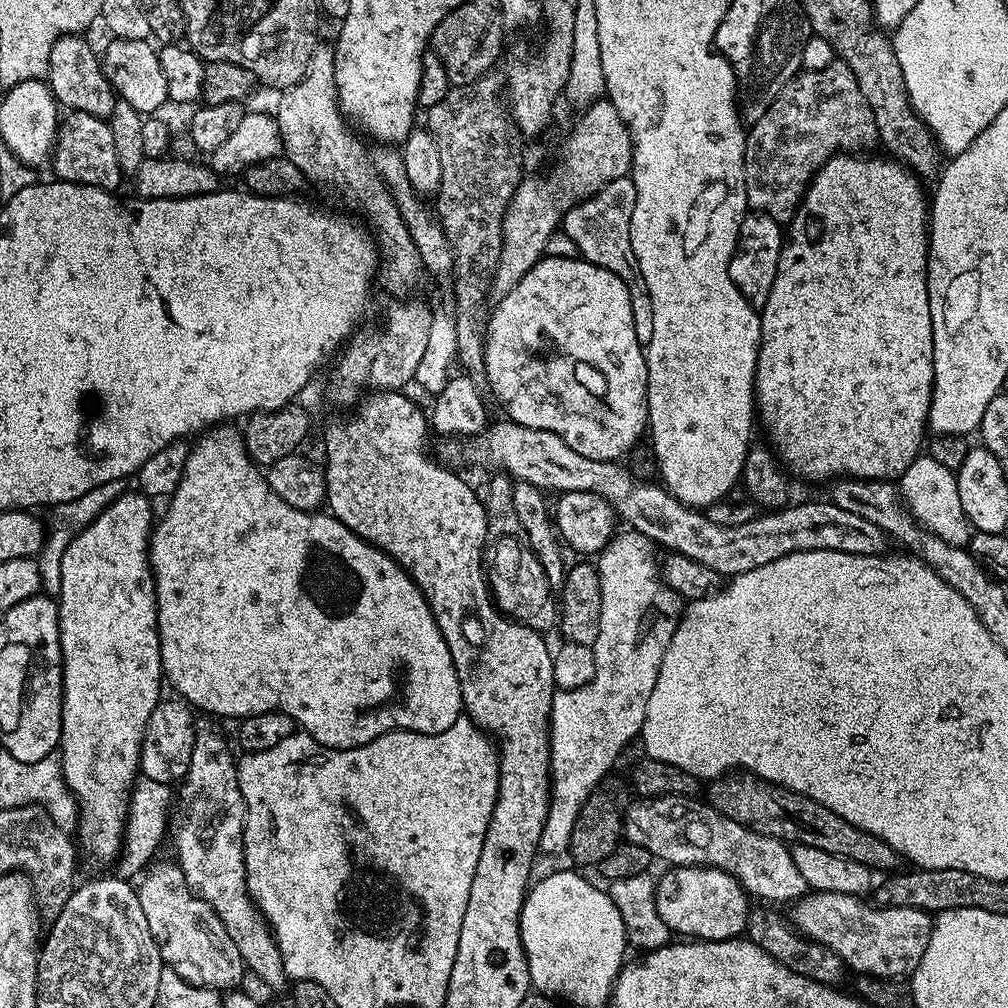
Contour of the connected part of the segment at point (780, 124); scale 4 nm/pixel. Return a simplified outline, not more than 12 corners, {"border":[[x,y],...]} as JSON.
{"border":[[843,62],[801,70],[747,129],[746,198],[787,225],[831,156],[877,147]]}

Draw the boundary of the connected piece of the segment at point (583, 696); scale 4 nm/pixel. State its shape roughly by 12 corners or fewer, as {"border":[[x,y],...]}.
{"border":[[653,541],[598,556],[591,684],[552,695],[540,852],[574,822],[646,702],[682,615]]}

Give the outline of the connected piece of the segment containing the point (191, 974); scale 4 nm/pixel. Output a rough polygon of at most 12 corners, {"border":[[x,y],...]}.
{"border":[[179,867],[140,882],[165,965],[235,989],[242,954]]}

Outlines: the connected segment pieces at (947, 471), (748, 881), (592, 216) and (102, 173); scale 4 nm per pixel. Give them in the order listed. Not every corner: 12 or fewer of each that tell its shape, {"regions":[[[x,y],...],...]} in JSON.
{"regions":[[[921,454],[899,477],[908,511],[947,544],[970,525],[953,469]],[[700,798],[629,803],[623,839],[721,868],[749,897],[809,891],[789,845]],[[615,180],[564,213],[583,259],[630,290],[634,334],[654,338],[654,310],[630,246],[636,187]],[[69,111],[56,129],[57,180],[115,193],[108,120]]]}

